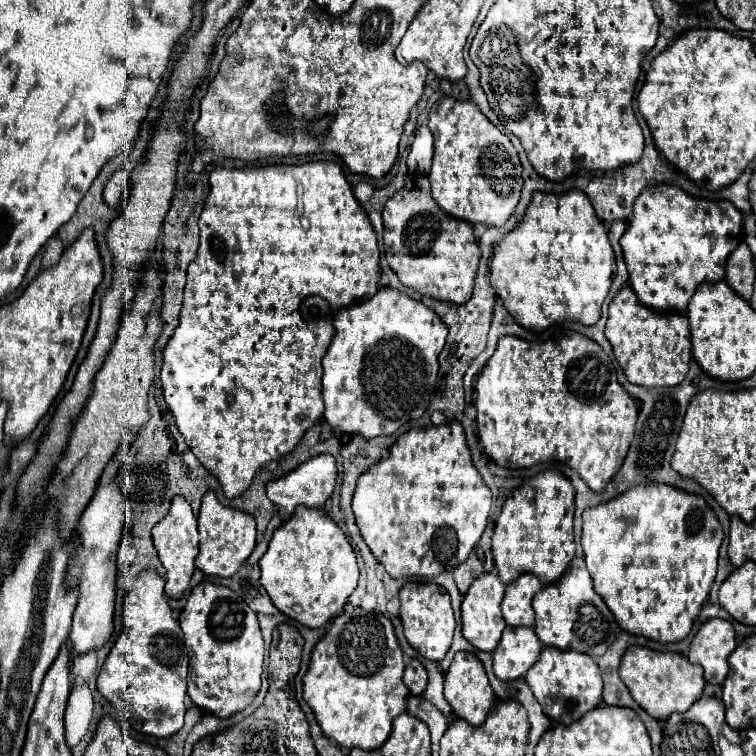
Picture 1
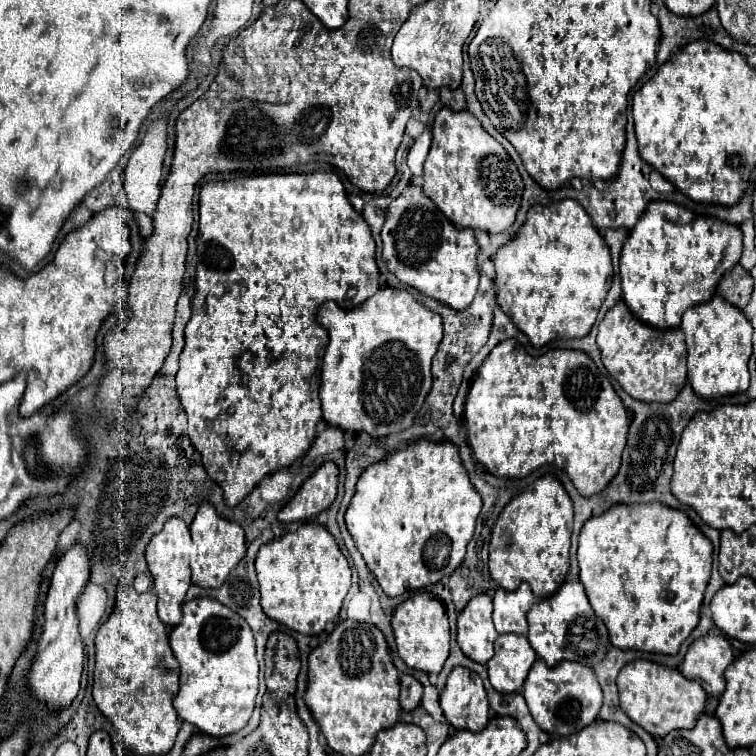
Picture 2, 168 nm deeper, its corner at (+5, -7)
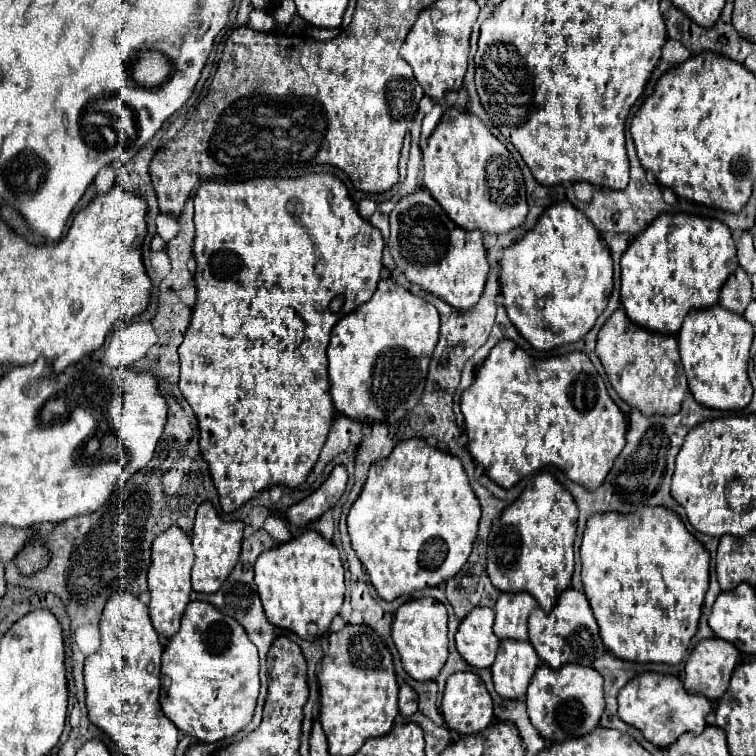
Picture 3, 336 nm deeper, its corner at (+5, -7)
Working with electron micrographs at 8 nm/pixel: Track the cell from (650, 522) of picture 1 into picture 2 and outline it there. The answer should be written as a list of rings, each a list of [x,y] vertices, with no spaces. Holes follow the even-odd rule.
[[[645,503],[633,505],[614,505],[605,513],[589,519],[583,525],[583,531],[579,533],[579,547],[577,547],[577,559],[579,559],[579,569],[581,569],[581,583],[587,591],[587,597],[591,601],[593,611],[603,619],[607,631],[609,631],[609,641],[619,647],[619,649],[635,649],[635,651],[647,651],[647,653],[661,653],[661,655],[677,655],[681,643],[691,635],[691,631],[699,623],[699,609],[703,603],[703,595],[711,577],[711,561],[713,561],[713,545],[711,541],[691,523],[685,511],[671,509],[663,503]]]

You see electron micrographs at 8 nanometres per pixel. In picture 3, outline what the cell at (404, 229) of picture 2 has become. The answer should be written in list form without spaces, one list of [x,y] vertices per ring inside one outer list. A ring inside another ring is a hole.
[[[425,187],[403,197],[395,205],[389,215],[389,225],[391,237],[387,247],[409,283],[437,295],[459,311],[471,309],[479,301],[489,273],[481,231],[465,231],[457,227]]]

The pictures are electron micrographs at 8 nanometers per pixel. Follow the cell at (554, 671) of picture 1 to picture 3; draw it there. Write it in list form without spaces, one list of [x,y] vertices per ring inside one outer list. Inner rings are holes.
[[[567,663],[561,669],[551,669],[549,665],[539,665],[531,677],[527,689],[527,713],[533,727],[541,737],[549,741],[577,739],[599,725],[601,713],[605,709],[603,699],[603,679],[593,667]]]

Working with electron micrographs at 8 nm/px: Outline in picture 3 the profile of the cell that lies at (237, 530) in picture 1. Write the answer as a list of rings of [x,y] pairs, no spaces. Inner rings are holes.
[[[205,501],[197,509],[195,527],[193,527],[193,551],[195,551],[195,565],[191,569],[191,583],[195,591],[201,593],[215,593],[221,583],[229,577],[231,569],[235,567],[239,553],[241,553],[241,541],[243,541],[243,521],[223,521],[215,507]]]

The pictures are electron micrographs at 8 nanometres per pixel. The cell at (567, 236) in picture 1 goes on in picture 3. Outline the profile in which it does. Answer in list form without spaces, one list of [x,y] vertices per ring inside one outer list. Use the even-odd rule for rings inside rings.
[[[571,203],[543,211],[535,227],[503,251],[501,295],[517,331],[539,351],[579,341],[607,307],[613,289],[613,261],[587,215]]]

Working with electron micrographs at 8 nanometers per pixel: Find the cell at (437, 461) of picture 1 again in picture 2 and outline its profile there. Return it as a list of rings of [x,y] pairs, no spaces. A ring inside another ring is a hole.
[[[427,439],[411,443],[407,449],[395,451],[383,461],[371,463],[359,477],[355,495],[349,501],[345,523],[359,553],[363,555],[369,571],[385,595],[403,595],[407,589],[419,589],[433,585],[449,577],[463,561],[465,549],[473,537],[475,521],[481,513],[481,495],[471,485],[467,471],[459,459],[459,451],[453,443],[433,443]]]

